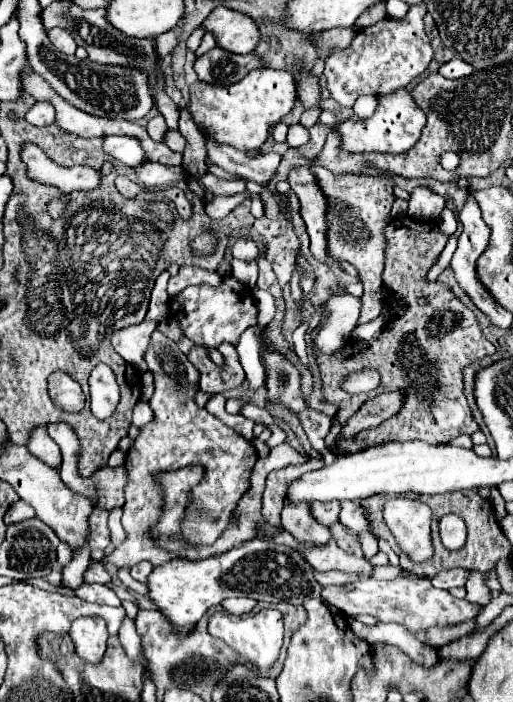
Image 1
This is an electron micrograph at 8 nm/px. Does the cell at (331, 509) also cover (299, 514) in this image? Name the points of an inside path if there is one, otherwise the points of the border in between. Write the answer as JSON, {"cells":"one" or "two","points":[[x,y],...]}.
{"cells":"two","points":[[310,504],[310,511],[312,512],[314,519],[316,519],[318,523],[321,523],[322,525],[325,525],[326,527],[330,528]]}

